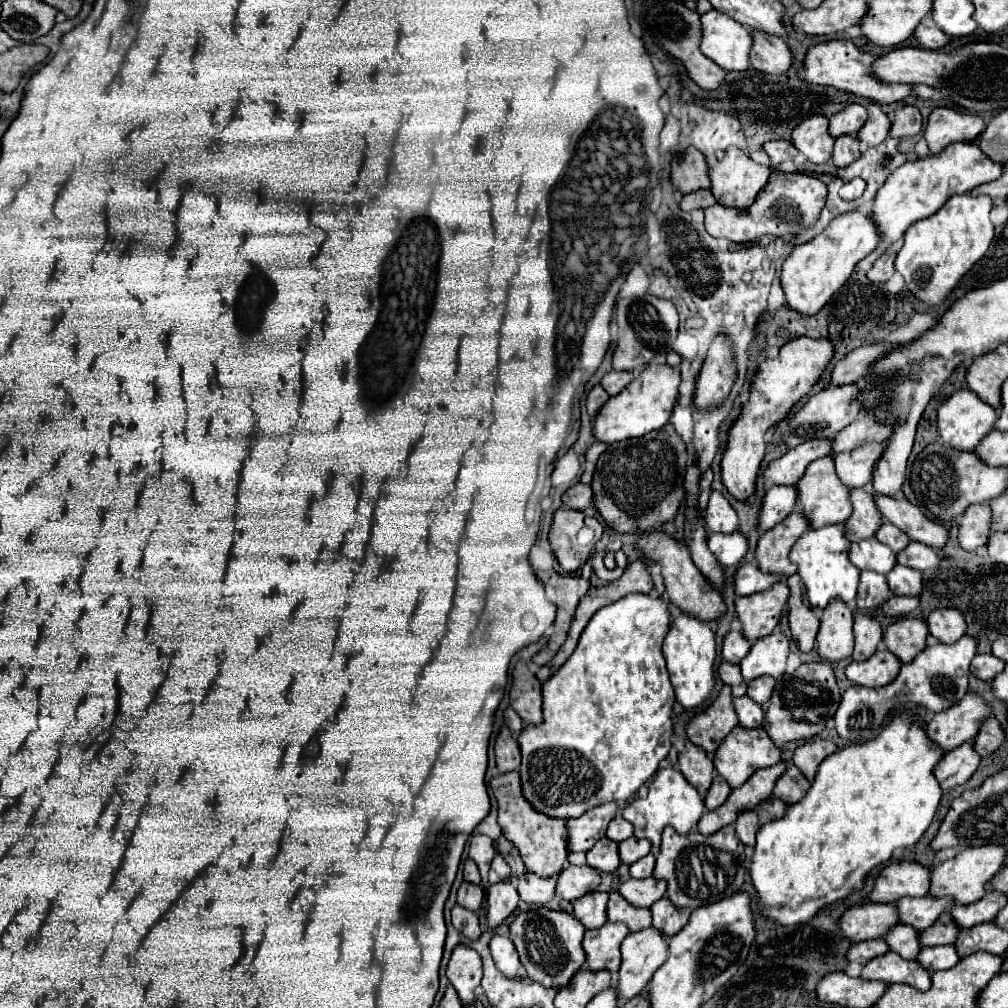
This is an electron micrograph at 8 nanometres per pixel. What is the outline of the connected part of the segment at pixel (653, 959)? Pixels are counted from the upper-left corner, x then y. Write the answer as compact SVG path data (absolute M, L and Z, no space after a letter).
M654 926L640 932L630 932L622 942L622 966L618 970L616 996L620 1000L638 996L666 958L668 942Z

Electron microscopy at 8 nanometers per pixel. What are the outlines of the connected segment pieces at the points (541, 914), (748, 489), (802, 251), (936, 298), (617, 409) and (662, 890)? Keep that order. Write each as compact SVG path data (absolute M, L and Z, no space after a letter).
M548 908L522 912L510 924L510 936L520 954L520 962L528 972L528 978L550 988L566 986L566 982L570 982L570 978L582 968L586 960L586 954L582 950L584 932L586 928L574 916Z
M798 336L780 348L778 358L762 360L750 390L750 400L744 404L742 416L732 426L728 448L722 456L722 482L736 500L746 502L756 492L756 478L766 454L764 434L768 428L782 422L790 414L792 406L812 390L832 358L834 346L828 338Z
M848 212L830 222L830 226L818 234L814 240L796 246L782 264L780 286L786 296L786 306L798 314L814 316L818 314L832 296L846 284L854 266L866 258L880 242L876 226L870 214Z
M952 196L934 216L912 224L904 234L904 246L896 258L896 272L902 274L906 288L924 304L938 306L958 286L964 274L986 254L994 226L990 222L992 202L986 196Z
M654 364L644 368L640 376L634 378L630 386L626 386L626 390L622 390L618 396L612 396L602 406L594 422L594 436L600 442L612 444L628 438L640 438L648 432L660 430L662 426L666 426L674 410L674 404L678 400L678 386L680 386L680 370L676 366Z
M646 878L646 880L626 880L624 884L620 884L618 892L632 902L632 906L638 908L650 908L656 900L660 900L666 894L666 882L664 880L656 880L656 878Z

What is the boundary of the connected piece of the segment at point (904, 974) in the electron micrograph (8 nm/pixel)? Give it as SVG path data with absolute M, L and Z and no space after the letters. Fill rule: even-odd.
M888 952L870 960L862 970L864 980L882 980L888 984L910 984L918 990L930 990L932 974L916 960L904 960L902 956Z

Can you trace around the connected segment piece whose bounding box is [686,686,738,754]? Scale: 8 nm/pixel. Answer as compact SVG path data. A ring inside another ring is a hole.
M724 686L718 694L718 698L712 702L706 712L700 712L694 716L694 720L688 724L688 740L696 746L702 746L708 754L714 754L722 740L738 726L738 716L734 714L732 704L732 690L730 686Z

